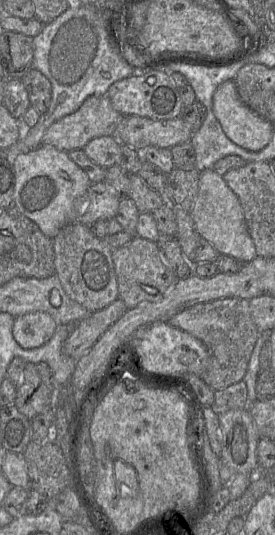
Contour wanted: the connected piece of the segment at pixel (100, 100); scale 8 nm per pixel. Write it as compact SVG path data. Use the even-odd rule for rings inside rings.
M106 94L91 96L77 111L53 123L44 133L41 145L67 152L83 149L94 138L113 136L123 118Z

